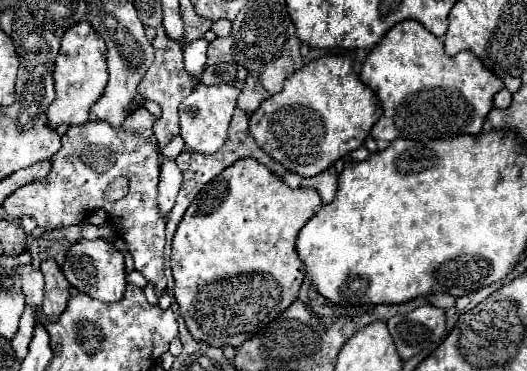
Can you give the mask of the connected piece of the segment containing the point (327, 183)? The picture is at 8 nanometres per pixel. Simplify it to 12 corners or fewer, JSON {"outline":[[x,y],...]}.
{"outline":[[334,166],[318,176],[304,178],[304,188],[318,190],[322,204],[336,196],[338,174]]}

